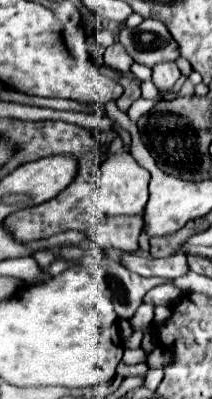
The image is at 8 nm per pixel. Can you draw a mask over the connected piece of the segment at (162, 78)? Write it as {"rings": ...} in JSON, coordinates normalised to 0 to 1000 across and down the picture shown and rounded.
{"rings":[[[759,155],[722,170],[722,211],[750,226],[807,226],[844,190],[854,190],[854,180],[825,155]]]}

